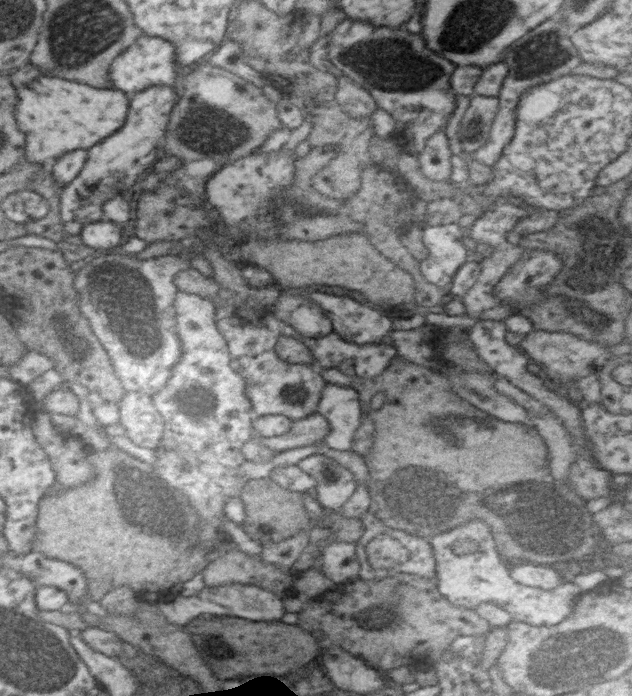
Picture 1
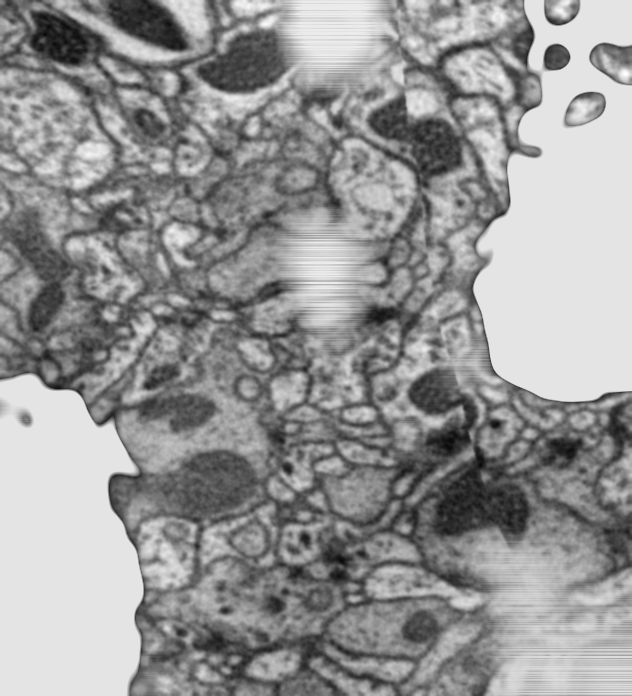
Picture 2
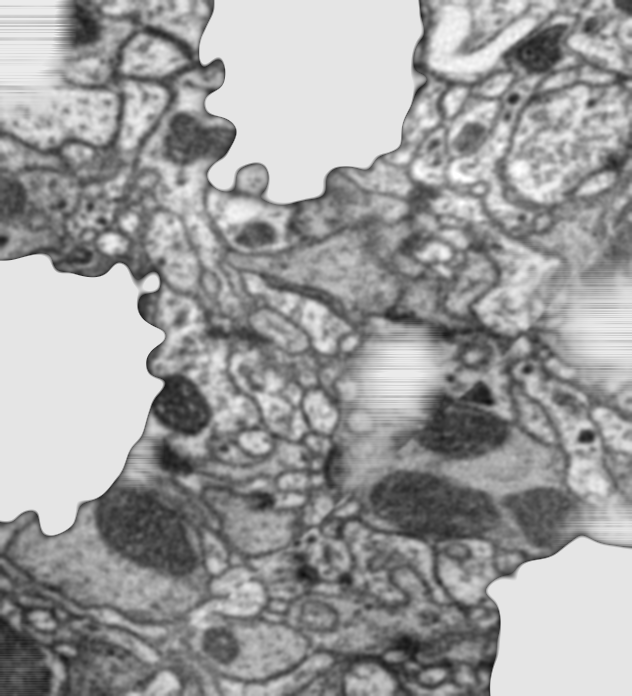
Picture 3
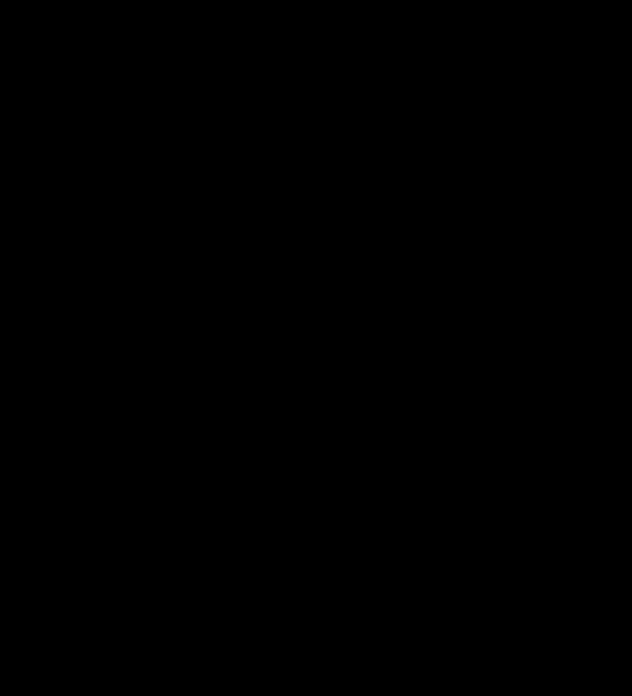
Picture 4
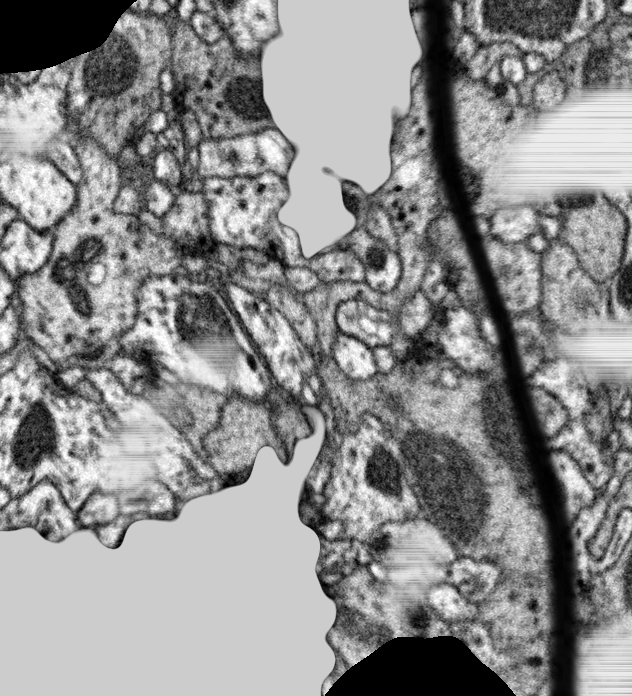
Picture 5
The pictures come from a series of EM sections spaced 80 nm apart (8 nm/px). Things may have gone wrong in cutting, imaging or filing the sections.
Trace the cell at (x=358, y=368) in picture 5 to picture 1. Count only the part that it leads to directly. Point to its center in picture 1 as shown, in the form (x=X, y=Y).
(x=340, y=406)

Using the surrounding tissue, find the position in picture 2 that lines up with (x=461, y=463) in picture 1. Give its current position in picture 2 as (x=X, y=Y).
(x=174, y=447)

